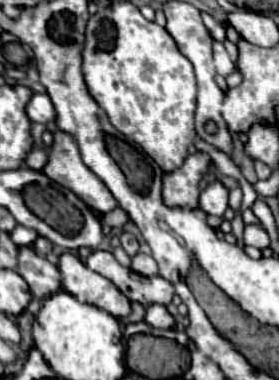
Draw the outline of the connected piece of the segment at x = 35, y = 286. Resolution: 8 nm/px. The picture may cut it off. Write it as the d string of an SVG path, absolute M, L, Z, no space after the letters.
M19 246L17 270L29 284L33 297L45 300L49 294L61 290L61 276L57 266L39 256L33 246Z

